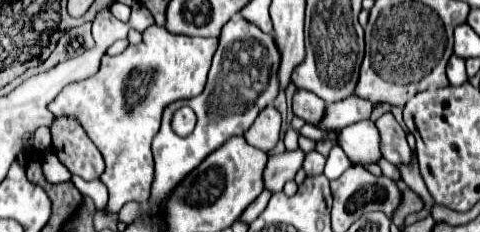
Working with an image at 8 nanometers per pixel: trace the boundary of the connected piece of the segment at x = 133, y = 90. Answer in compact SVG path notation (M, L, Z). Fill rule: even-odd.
M151 25L143 33L143 41L139 45L129 45L123 53L109 57L103 55L101 69L97 75L67 85L57 99L49 105L49 111L55 115L75 115L91 141L97 145L105 159L105 171L99 177L103 185L109 189L109 201L103 209L105 215L117 215L121 207L129 201L147 203L151 183L153 183L153 153L151 153L151 141L159 131L161 115L165 107L177 99L195 97L205 89L207 73L211 67L211 57L217 49L217 39L205 39L205 37L187 37L187 35L173 35L165 27Z

